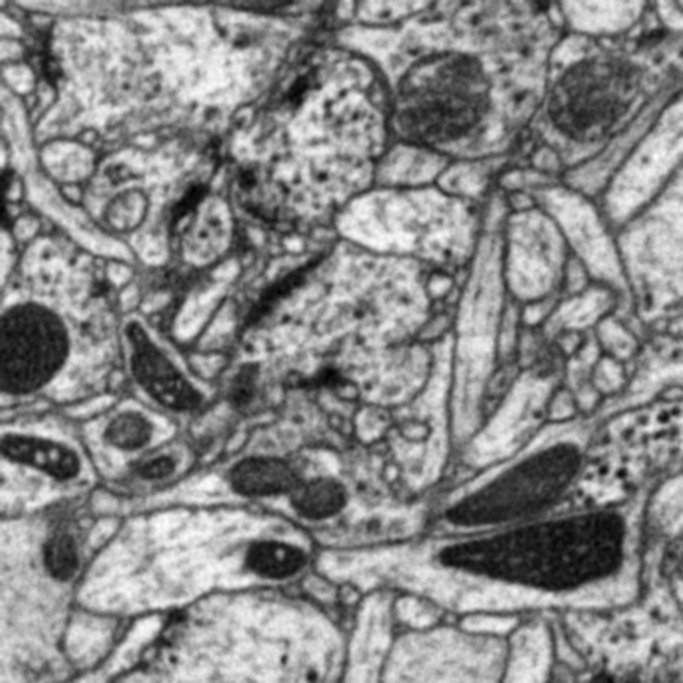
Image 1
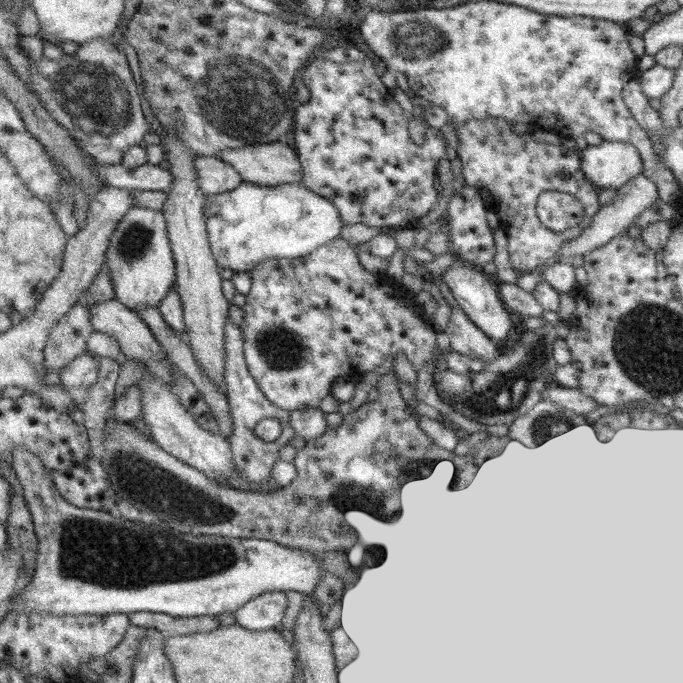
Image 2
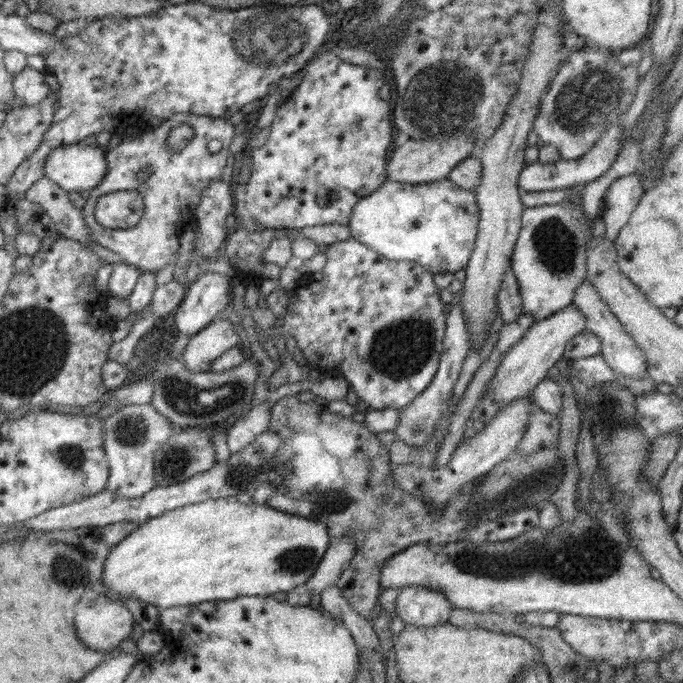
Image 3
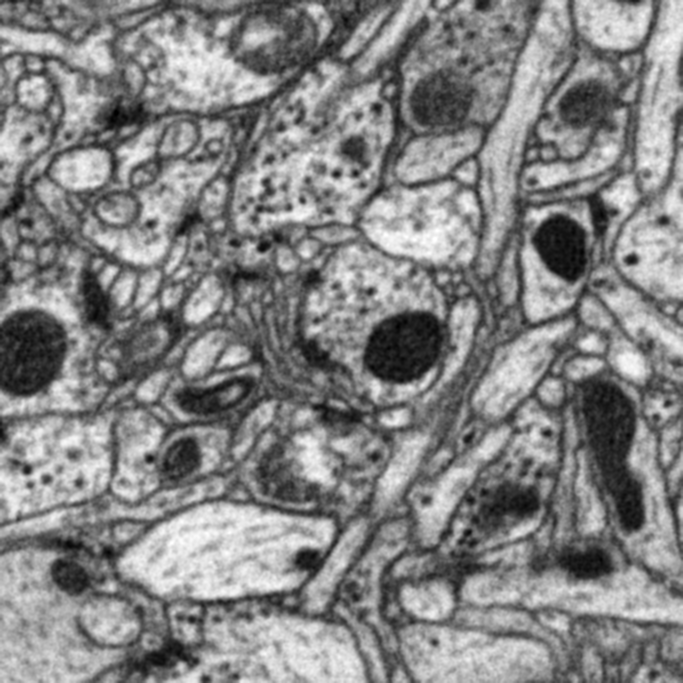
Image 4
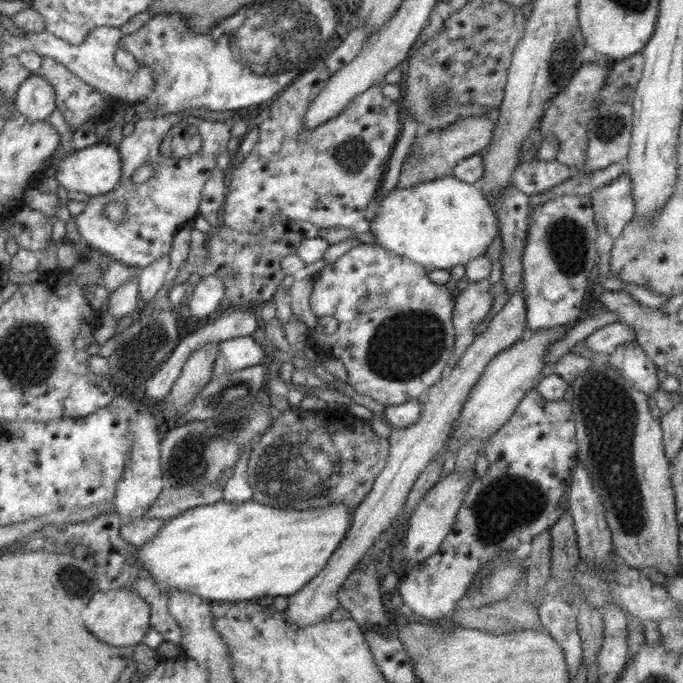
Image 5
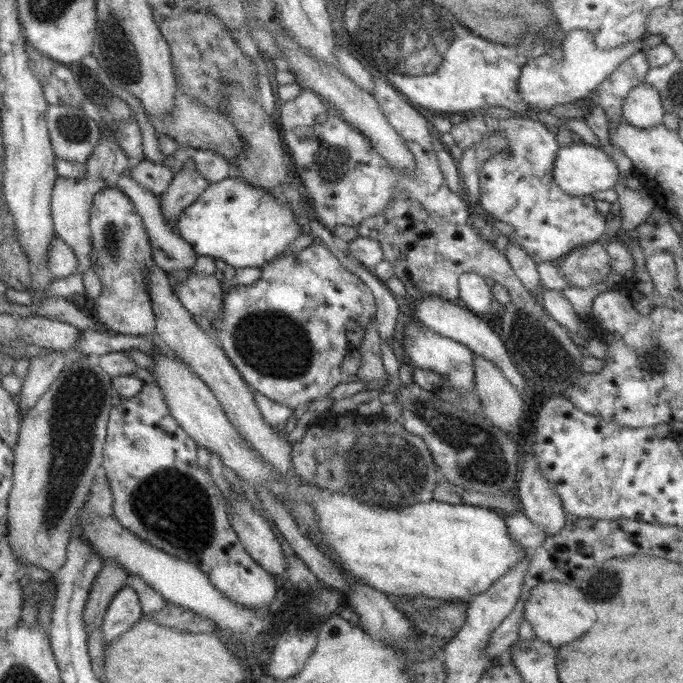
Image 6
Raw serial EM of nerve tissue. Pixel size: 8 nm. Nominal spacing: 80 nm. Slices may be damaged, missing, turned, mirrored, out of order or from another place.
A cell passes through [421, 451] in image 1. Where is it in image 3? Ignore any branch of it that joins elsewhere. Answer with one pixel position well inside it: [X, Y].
[429, 407]

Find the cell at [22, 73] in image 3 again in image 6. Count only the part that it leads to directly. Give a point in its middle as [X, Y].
[643, 108]

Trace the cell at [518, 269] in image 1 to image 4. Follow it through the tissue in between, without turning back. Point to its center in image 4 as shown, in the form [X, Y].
[555, 241]

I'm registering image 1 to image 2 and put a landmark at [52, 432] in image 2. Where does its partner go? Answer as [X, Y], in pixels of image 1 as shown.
[630, 432]

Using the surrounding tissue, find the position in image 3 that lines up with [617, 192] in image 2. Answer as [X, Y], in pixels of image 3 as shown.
[65, 192]

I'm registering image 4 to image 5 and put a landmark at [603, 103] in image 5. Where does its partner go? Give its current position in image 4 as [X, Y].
[603, 103]

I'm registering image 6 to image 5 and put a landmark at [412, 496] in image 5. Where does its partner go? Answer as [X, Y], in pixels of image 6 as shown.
[270, 496]

